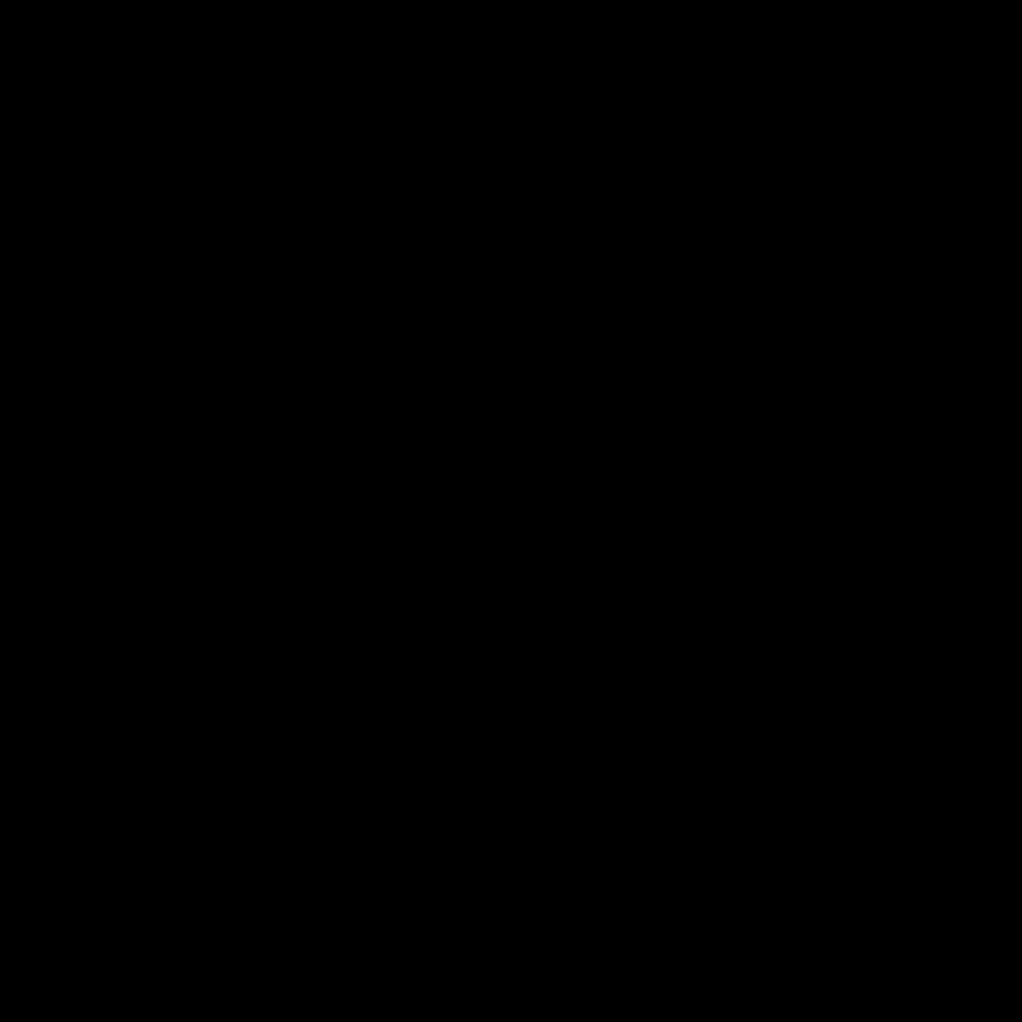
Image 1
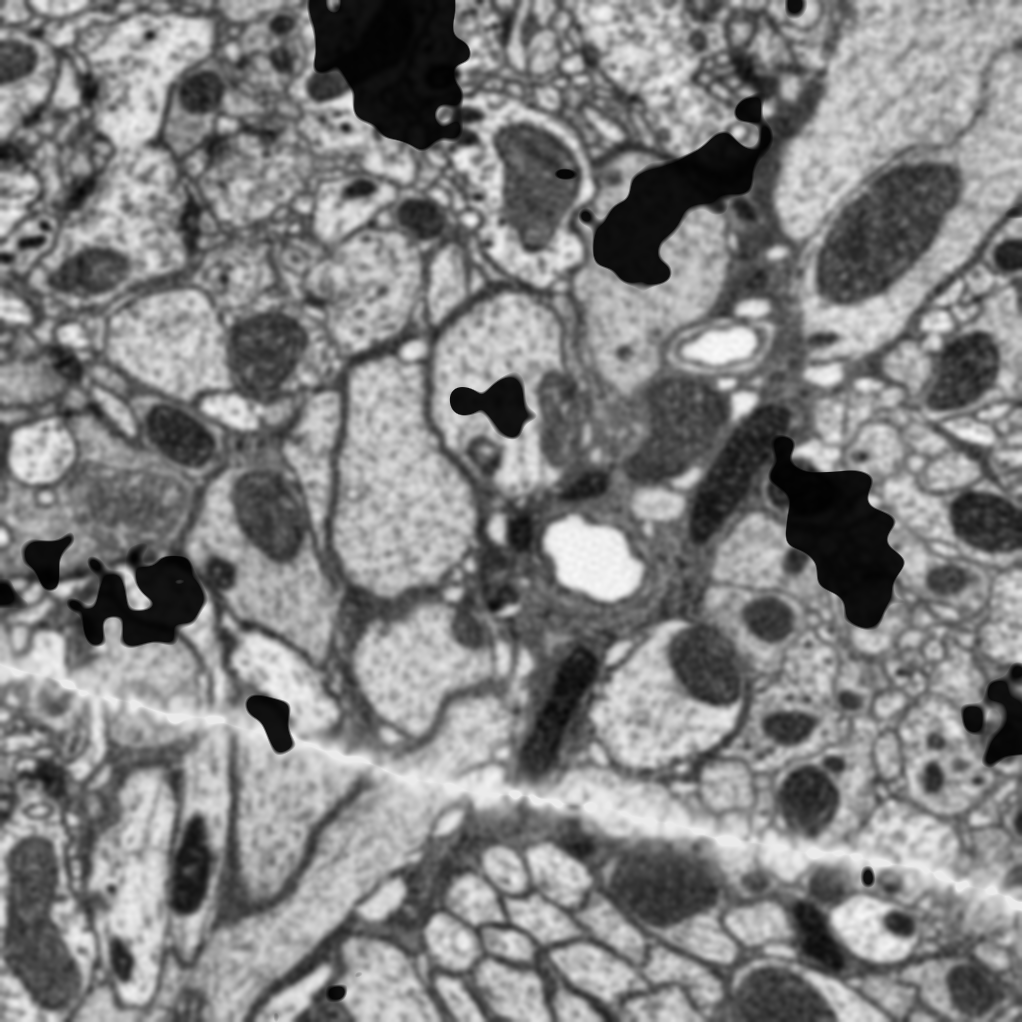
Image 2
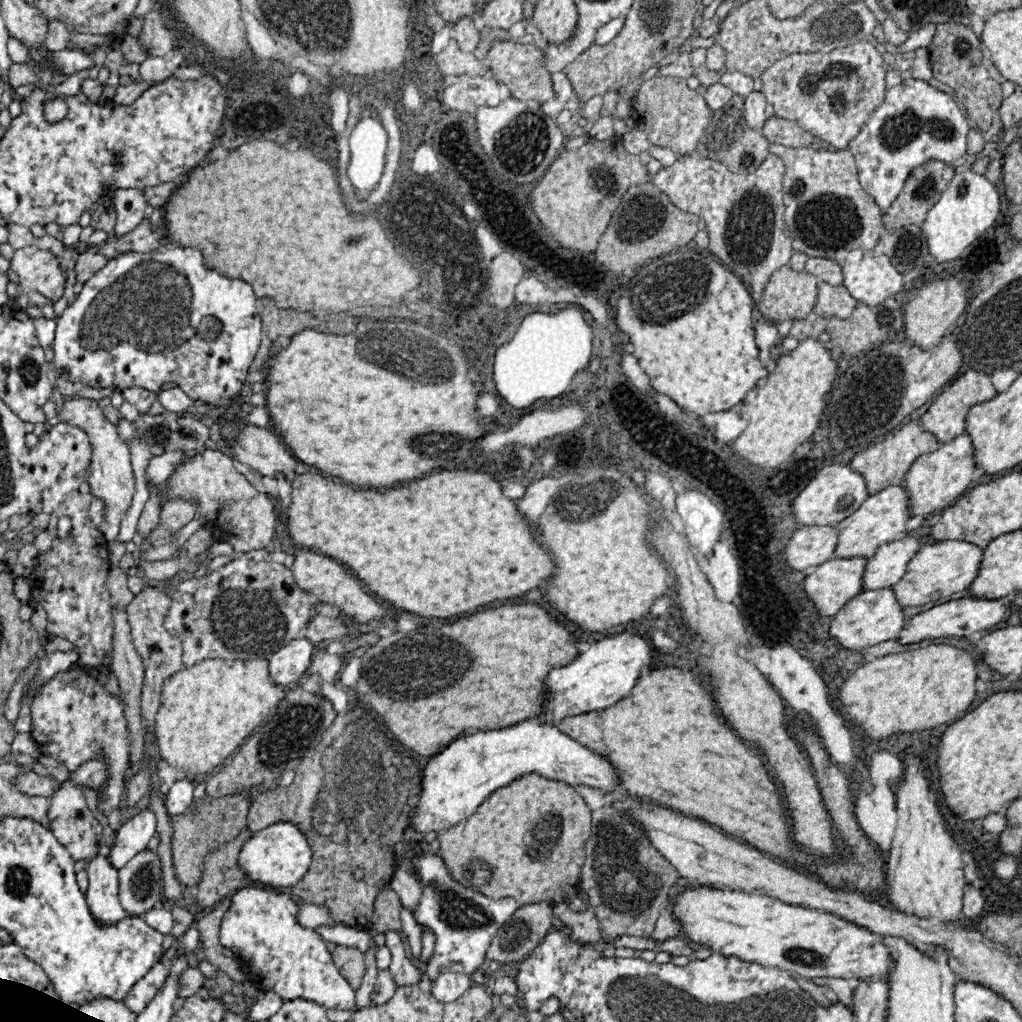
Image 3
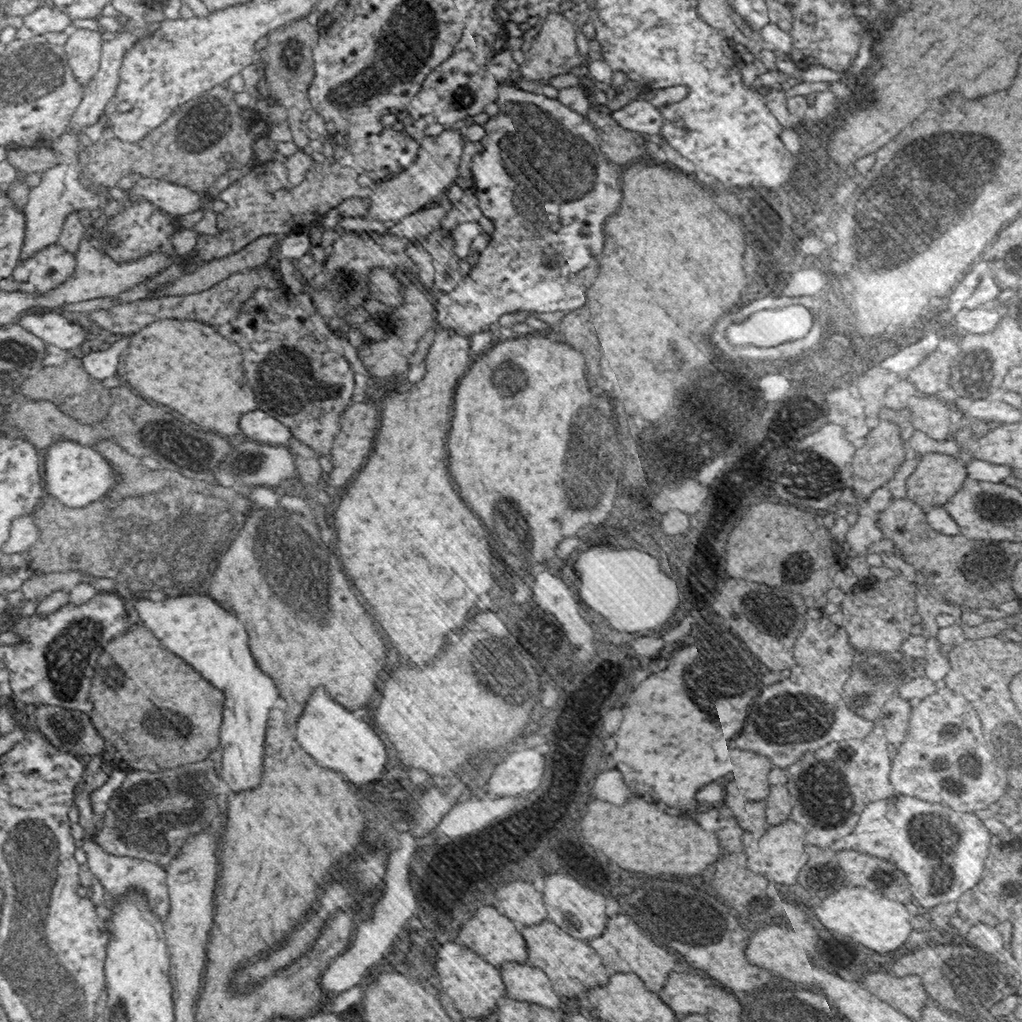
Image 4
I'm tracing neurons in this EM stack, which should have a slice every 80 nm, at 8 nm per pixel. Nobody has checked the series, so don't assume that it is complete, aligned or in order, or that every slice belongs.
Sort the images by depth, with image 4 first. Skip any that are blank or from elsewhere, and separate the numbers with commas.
4, 3, 2

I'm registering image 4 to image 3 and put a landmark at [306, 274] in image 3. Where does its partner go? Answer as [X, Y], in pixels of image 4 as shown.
[623, 305]

